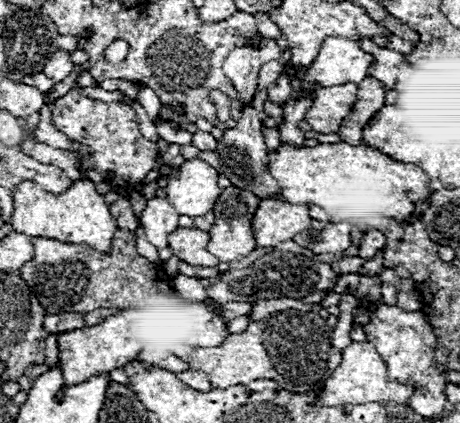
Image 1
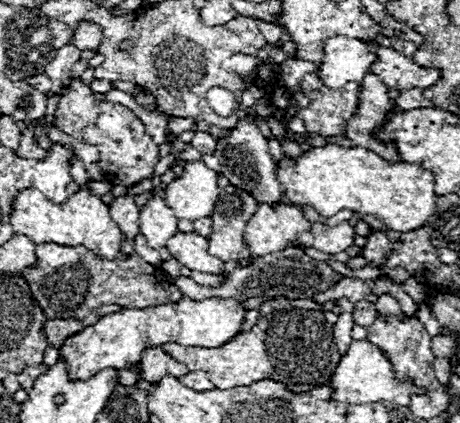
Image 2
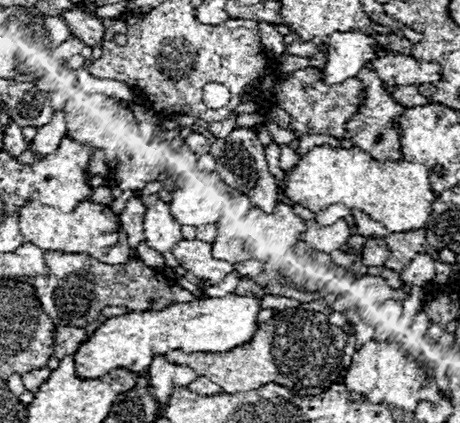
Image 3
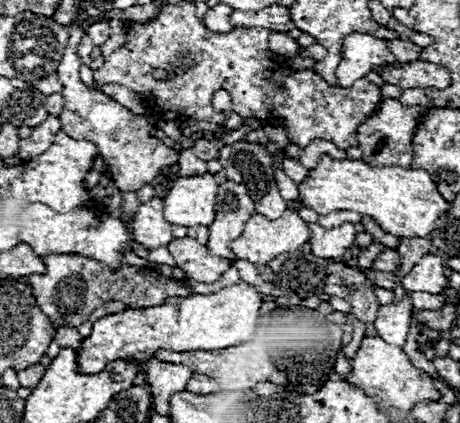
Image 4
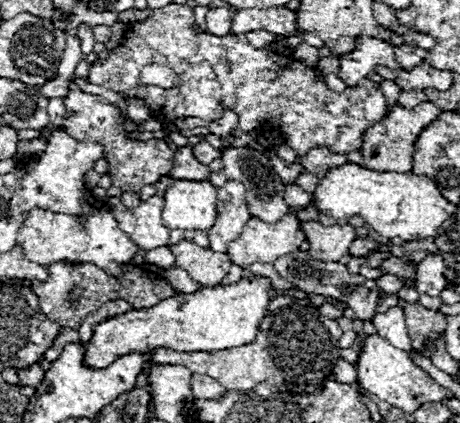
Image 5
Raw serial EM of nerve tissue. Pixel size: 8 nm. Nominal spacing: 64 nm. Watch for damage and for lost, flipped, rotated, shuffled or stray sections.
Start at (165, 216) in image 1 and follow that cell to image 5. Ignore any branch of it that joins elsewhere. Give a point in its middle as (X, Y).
(144, 226)

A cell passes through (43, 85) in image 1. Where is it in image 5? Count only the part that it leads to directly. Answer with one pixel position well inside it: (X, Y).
(58, 88)

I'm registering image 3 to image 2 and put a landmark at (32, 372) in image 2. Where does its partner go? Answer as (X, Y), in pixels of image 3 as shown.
(37, 375)

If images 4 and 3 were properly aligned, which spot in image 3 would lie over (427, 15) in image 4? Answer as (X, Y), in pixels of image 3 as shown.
(422, 12)

